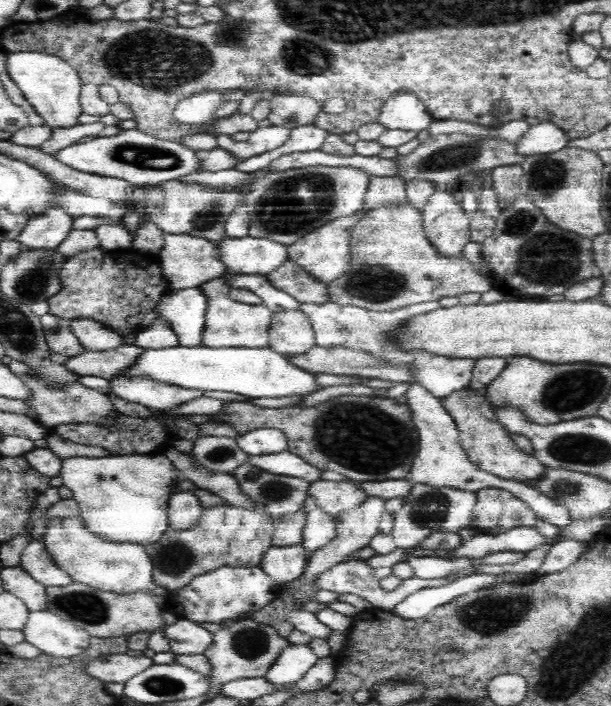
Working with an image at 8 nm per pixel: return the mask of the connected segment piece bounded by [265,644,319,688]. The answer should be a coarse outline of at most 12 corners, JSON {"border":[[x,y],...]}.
{"border":[[292,644],[265,674],[274,688],[297,683],[318,657]]}

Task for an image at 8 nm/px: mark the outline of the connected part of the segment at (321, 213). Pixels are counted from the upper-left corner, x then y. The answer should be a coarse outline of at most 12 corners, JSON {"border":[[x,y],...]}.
{"border":[[321,164],[264,175],[247,234],[285,245],[365,210],[372,173]]}

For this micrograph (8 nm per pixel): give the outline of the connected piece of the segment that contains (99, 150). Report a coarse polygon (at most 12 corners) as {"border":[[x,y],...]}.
{"border":[[121,129],[60,155],[78,170],[154,186],[197,167],[195,150]]}

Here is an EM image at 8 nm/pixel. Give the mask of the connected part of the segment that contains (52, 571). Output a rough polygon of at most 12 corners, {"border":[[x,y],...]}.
{"border":[[40,541],[22,550],[20,570],[46,588],[73,581],[54,567]]}

